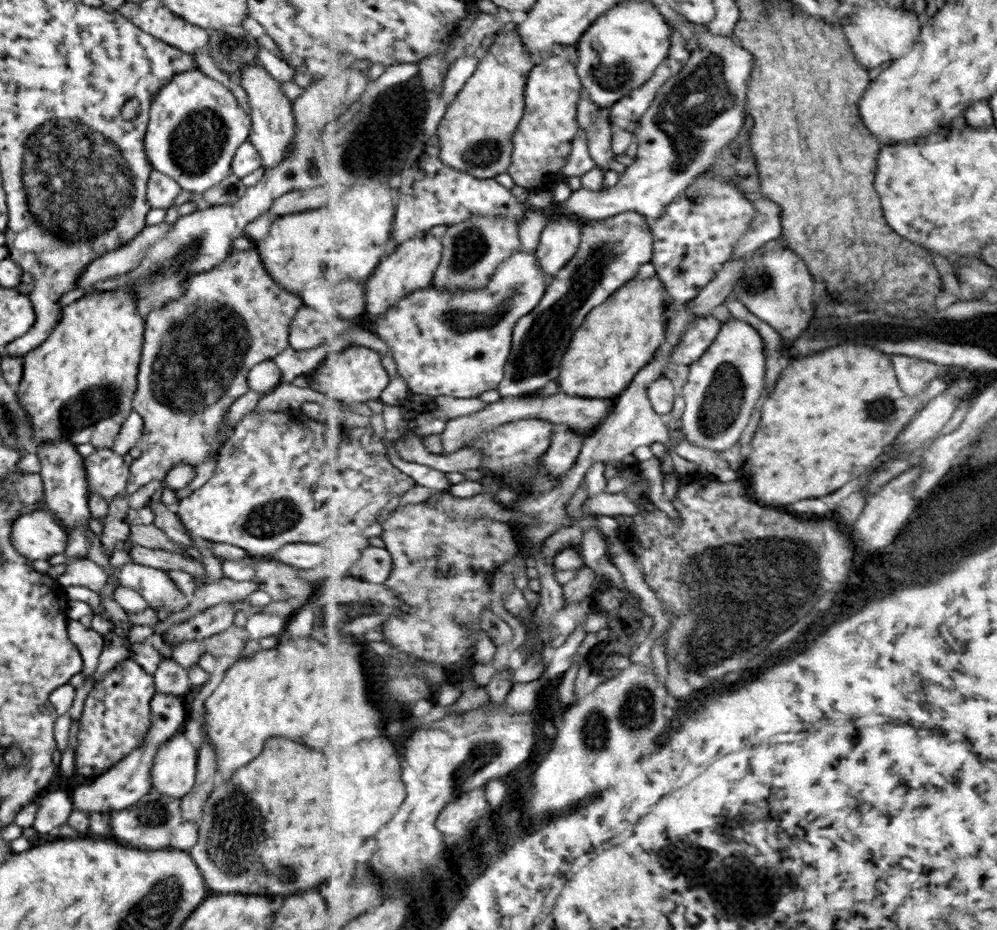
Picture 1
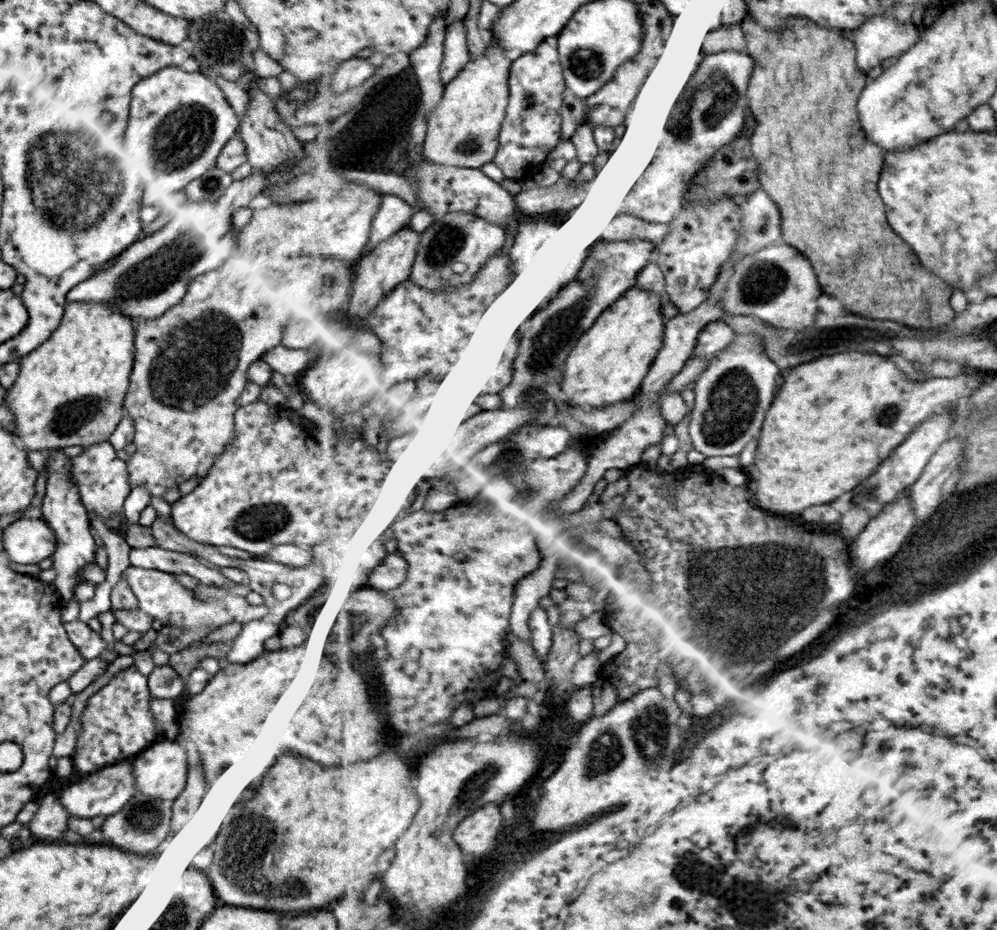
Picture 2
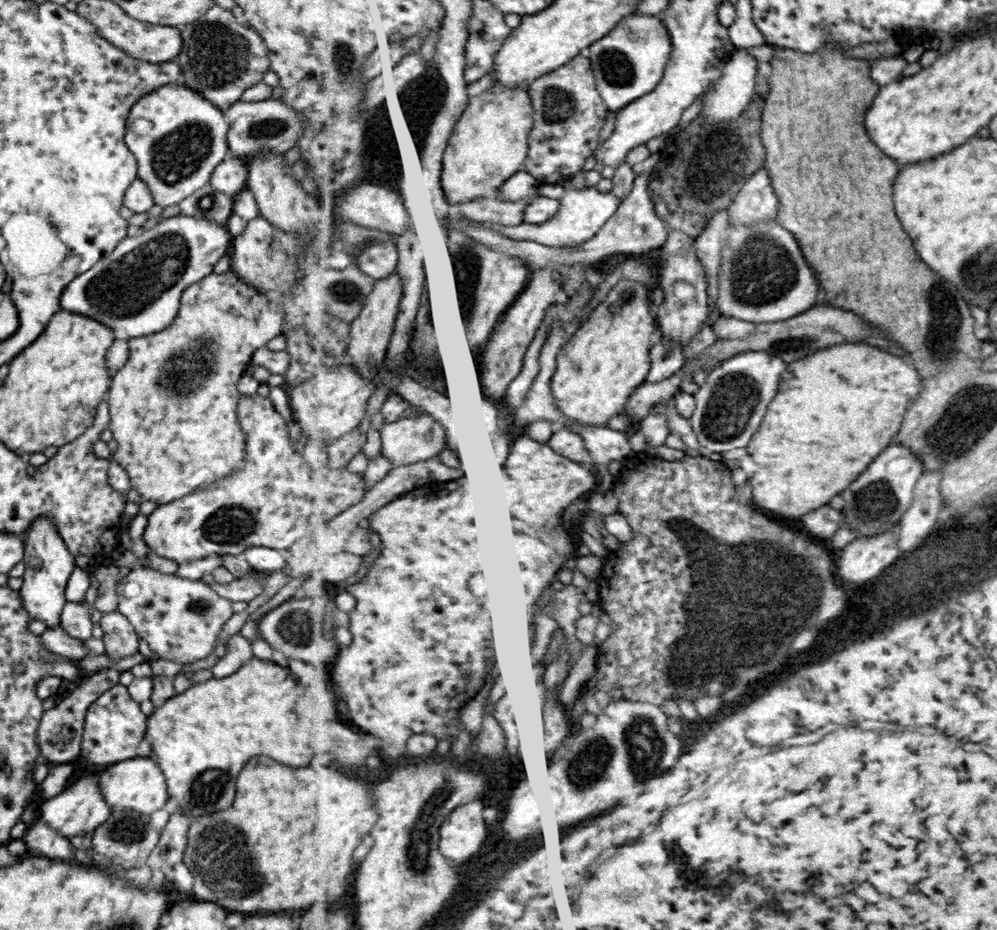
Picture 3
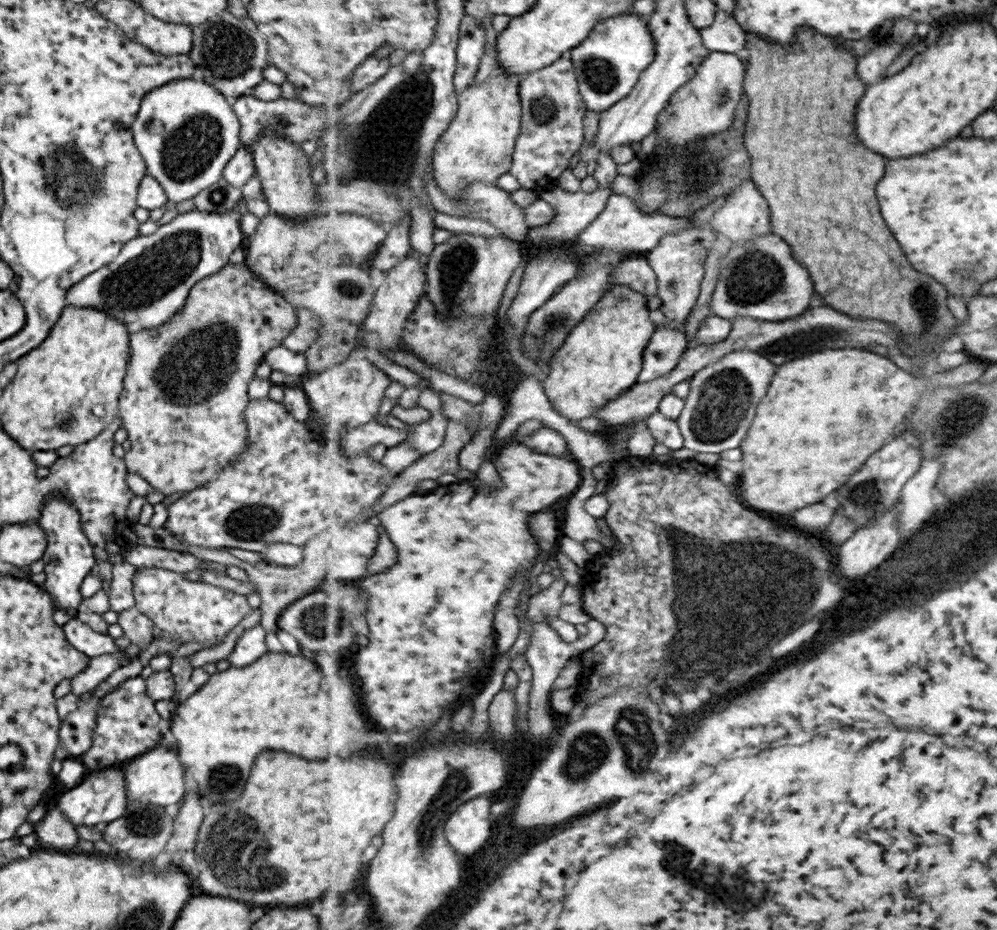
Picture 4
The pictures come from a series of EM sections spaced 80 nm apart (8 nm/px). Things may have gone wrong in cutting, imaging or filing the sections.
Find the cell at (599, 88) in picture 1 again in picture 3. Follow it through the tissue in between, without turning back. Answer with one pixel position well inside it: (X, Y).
(629, 63)

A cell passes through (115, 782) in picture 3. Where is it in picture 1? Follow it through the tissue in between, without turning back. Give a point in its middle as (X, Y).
(174, 766)

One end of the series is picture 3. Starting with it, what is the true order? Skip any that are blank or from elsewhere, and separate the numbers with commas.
3, 4, 2, 1

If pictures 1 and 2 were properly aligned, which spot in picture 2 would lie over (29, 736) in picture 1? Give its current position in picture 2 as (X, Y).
(26, 735)

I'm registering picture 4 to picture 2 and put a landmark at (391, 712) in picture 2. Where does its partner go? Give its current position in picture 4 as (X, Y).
(378, 703)

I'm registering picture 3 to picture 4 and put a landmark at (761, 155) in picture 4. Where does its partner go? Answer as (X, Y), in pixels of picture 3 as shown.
(777, 152)

